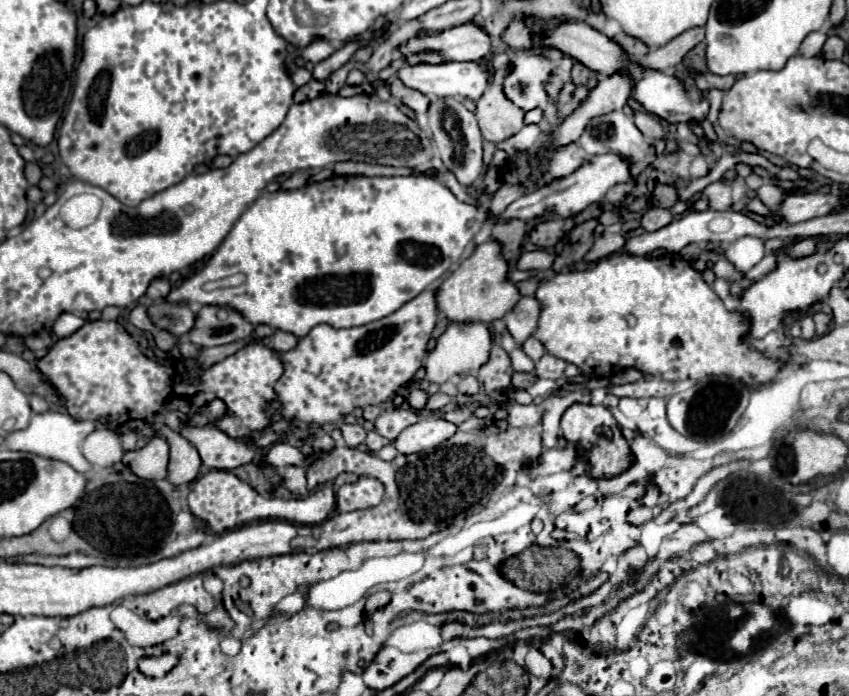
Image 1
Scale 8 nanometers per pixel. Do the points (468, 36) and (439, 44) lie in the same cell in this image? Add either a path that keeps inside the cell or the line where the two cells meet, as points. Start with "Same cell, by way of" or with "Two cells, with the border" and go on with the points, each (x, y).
Same cell, by way of (454, 41)

